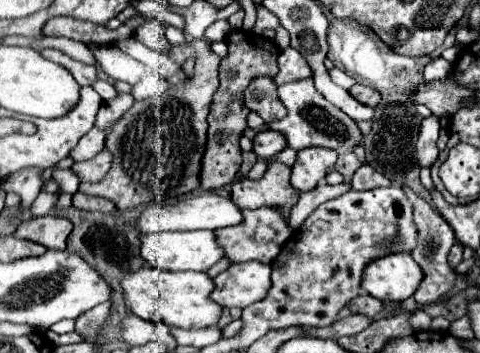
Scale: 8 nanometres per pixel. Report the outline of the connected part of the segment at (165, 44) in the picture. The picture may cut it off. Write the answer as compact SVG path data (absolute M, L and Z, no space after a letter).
M149 20L143 26L139 26L135 38L161 54L169 54L169 40L165 36L165 26L161 20Z

